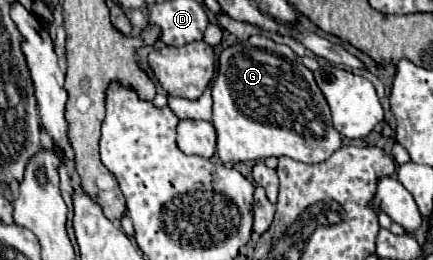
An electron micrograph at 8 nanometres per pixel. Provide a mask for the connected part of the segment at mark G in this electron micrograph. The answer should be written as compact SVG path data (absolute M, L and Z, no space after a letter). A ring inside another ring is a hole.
M254 35L248 41L230 45L222 51L218 77L212 81L212 99L212 125L218 133L216 155L224 163L260 161L272 155L288 155L302 163L322 163L342 145L342 137L332 127L328 103L318 89L312 71L302 65L300 57L288 45L274 43L268 37Z

